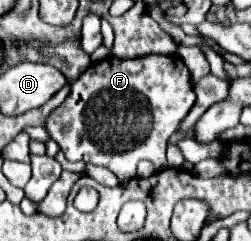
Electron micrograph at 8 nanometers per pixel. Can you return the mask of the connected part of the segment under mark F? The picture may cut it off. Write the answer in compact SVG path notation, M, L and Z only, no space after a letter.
M151 54L139 60L115 60L109 56L91 64L71 84L65 102L47 116L45 130L59 144L67 160L105 166L117 174L119 182L127 182L135 176L141 160L151 160L157 170L167 166L167 140L177 132L193 104L191 76L177 56Z

